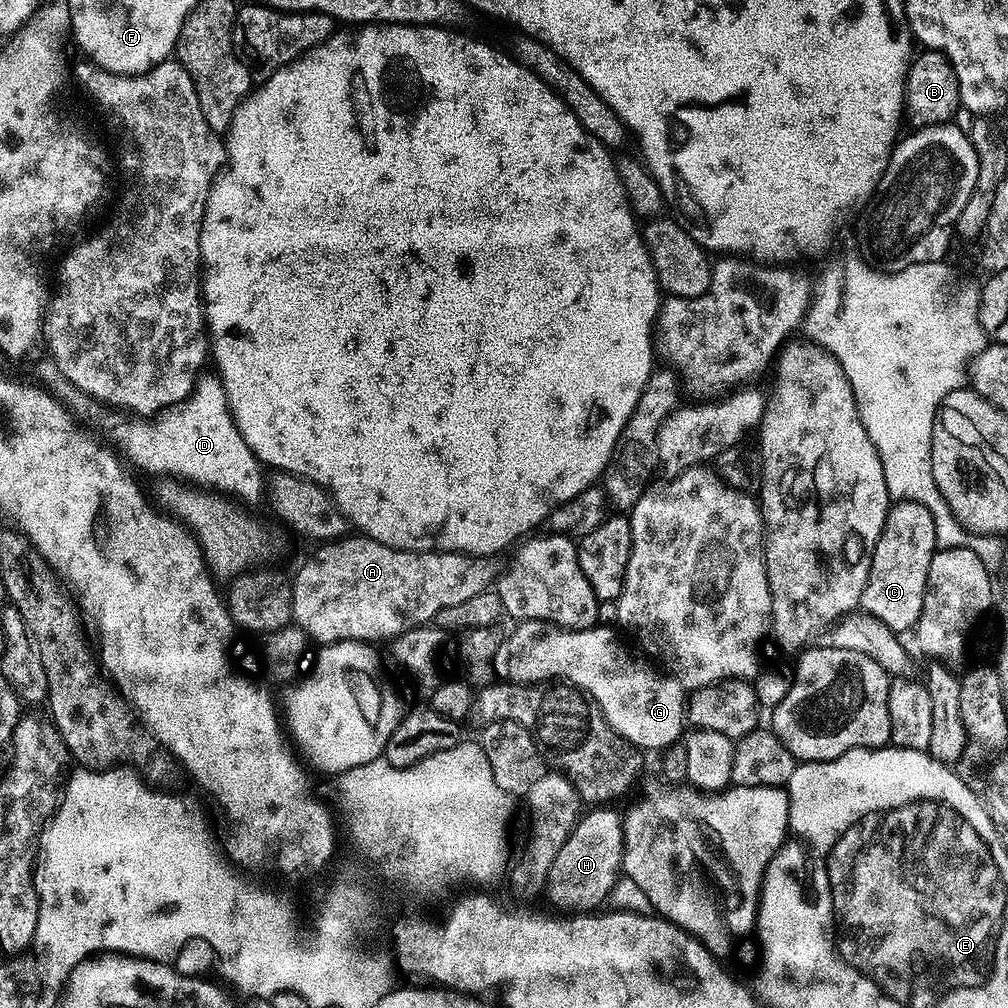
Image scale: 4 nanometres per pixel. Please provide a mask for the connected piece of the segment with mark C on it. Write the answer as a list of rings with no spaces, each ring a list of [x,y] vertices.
[[[917,500],[893,503],[872,552],[868,584],[862,590],[859,607],[886,622],[897,634],[904,634],[907,628],[909,631],[922,614],[930,562],[937,550],[936,527],[930,510]]]

